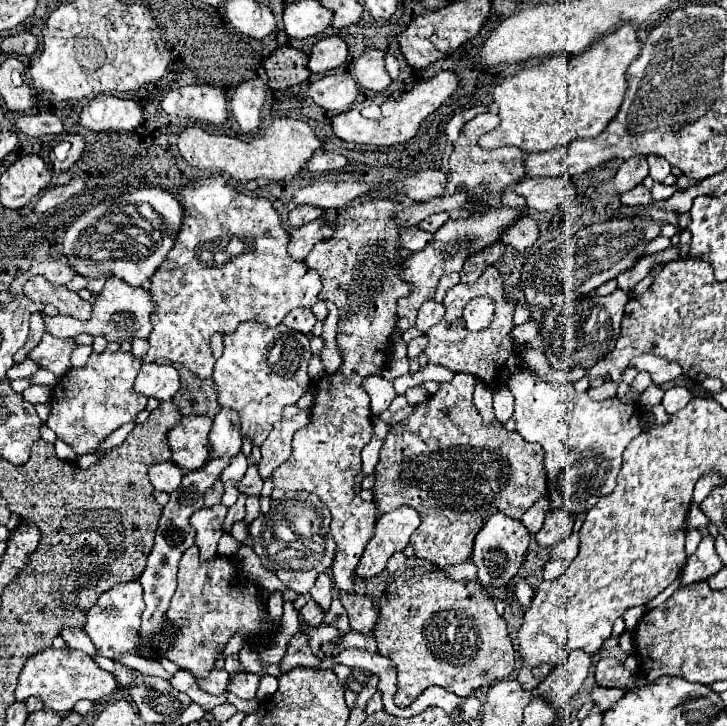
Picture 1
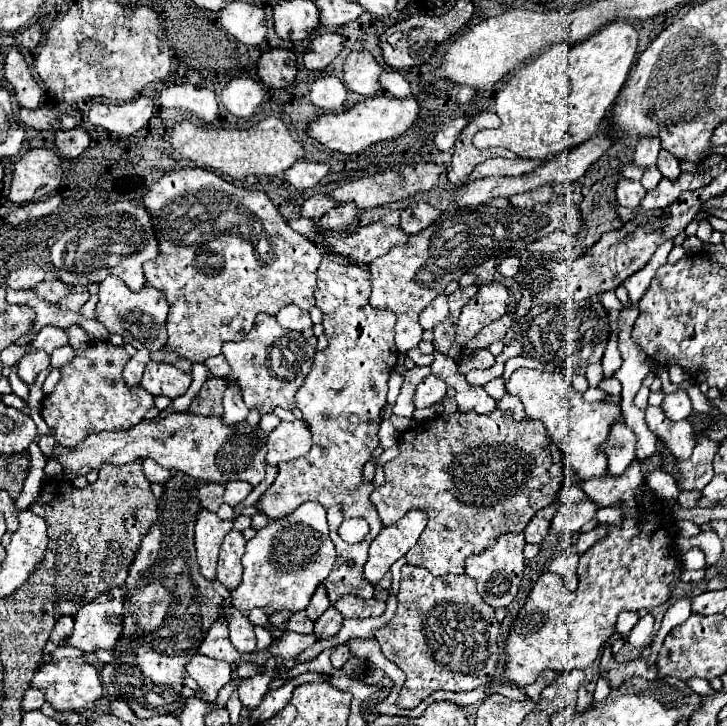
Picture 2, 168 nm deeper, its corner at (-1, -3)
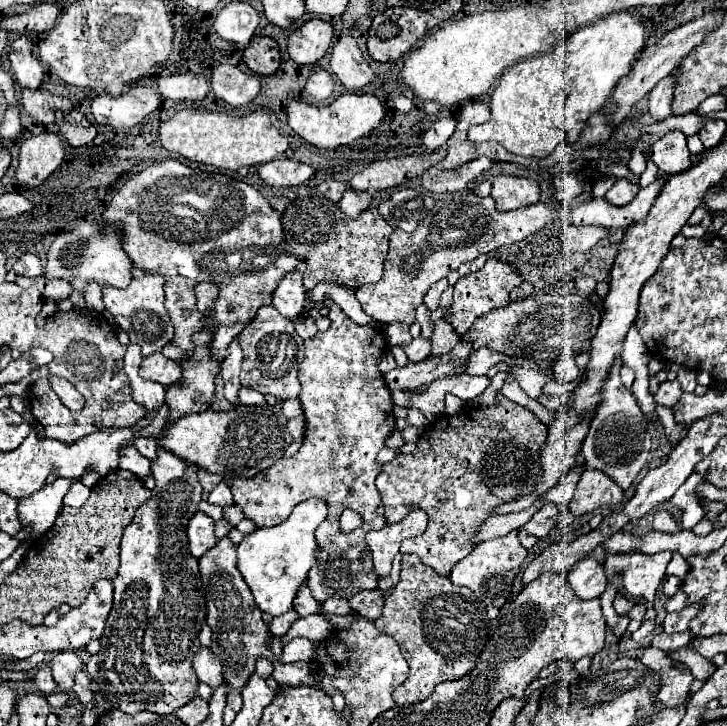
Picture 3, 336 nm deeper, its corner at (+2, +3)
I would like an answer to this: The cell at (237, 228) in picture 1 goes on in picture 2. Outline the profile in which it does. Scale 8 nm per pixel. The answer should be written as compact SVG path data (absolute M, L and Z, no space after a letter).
M182 168L178 172L170 172L166 176L162 176L158 182L154 182L146 190L146 194L140 198L138 204L144 206L150 212L150 220L154 224L154 232L156 232L156 240L158 240L158 258L144 264L144 276L146 276L146 282L150 286L160 290L168 298L168 304L170 304L168 322L166 322L166 328L168 328L166 350L174 350L182 358L188 358L190 362L204 362L204 360L208 360L212 356L218 356L222 352L224 342L228 342L228 340L244 340L246 334L250 332L252 324L254 324L256 314L266 312L266 314L274 316L286 304L296 304L296 306L300 306L304 310L310 310L314 306L316 270L318 270L320 260L322 260L322 248L314 246L308 238L304 238L302 234L292 230L290 224L284 222L284 218L280 216L280 212L276 210L276 206L272 204L272 200L264 192L234 186L232 182L226 182L224 178L216 176L214 172L208 172L208 170L202 170L202 168Z

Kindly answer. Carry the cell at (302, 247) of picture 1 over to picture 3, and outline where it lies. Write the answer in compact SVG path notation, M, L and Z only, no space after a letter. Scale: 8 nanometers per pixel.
M347 190L339 202L339 210L345 218L357 218L361 212L365 212L371 206L371 194L361 192L355 194L353 190Z

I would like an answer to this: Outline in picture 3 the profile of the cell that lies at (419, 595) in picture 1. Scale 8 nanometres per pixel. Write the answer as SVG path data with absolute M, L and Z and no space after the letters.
M403 554L401 580L397 586L391 588L391 594L385 598L383 614L375 620L375 626L399 644L401 654L409 664L409 678L401 686L397 686L397 690L393 692L395 704L409 706L425 700L435 690L437 684L447 680L461 680L473 670L475 660L479 658L481 650L487 644L489 618L487 618L485 604L477 600L469 588L453 586L453 582L449 582L447 576L439 576L433 568L419 562L417 556Z

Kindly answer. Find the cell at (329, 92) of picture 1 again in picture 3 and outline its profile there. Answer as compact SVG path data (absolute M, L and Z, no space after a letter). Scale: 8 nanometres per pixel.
M317 70L311 74L311 78L307 80L305 84L305 92L317 102L317 104L323 104L331 98L335 90L335 80L333 76L327 72L327 70Z

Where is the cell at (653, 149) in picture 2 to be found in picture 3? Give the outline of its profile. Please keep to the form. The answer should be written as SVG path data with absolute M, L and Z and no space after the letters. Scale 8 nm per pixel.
M667 76L661 84L657 84L653 88L653 92L649 94L649 114L655 122L665 120L667 116L671 116L671 98L673 98L673 86L675 86L675 78Z

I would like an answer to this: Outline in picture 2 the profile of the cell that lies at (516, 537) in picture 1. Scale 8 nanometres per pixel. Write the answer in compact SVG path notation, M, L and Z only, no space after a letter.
M504 534L500 536L500 540L496 540L492 548L488 548L478 556L468 556L468 560L464 562L464 574L476 580L478 594L492 608L508 608L510 602L516 598L518 584L522 580L522 572L526 566L522 554L524 544L526 544L524 534Z

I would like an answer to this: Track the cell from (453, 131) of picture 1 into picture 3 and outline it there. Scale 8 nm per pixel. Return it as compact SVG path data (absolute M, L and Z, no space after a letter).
M439 118L435 120L435 124L425 132L423 136L423 144L429 150L439 150L445 146L445 142L453 136L455 132L455 118Z

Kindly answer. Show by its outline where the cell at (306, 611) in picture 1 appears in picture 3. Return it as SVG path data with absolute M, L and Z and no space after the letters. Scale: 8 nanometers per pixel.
M295 610L285 612L285 614L277 616L277 618L273 618L273 622L269 624L269 630L273 632L273 636L283 636L283 634L293 626L293 622L295 622L297 618L299 618L299 614L297 614Z

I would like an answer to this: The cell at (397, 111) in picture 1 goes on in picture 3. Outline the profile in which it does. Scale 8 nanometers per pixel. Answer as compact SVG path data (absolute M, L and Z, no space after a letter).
M343 94L327 106L309 106L305 102L291 100L287 104L289 126L317 148L337 148L355 142L375 130L385 118L385 106L373 94Z

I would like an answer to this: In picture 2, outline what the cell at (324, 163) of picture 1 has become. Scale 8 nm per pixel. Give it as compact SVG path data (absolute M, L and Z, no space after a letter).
M300 160L284 172L284 180L288 184L292 184L294 188L298 188L298 190L306 190L306 188L314 188L326 174L328 174L326 164Z

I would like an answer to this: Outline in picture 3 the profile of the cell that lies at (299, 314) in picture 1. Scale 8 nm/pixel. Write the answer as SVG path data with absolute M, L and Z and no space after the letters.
M291 272L279 282L273 292L273 306L283 318L289 320L297 320L305 314L305 288L301 282L301 272Z

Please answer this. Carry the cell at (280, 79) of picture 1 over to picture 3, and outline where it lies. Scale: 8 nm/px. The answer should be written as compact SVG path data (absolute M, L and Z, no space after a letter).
M255 36L249 42L249 46L245 48L243 58L245 58L251 72L269 76L269 74L275 74L281 64L281 50L273 38Z

